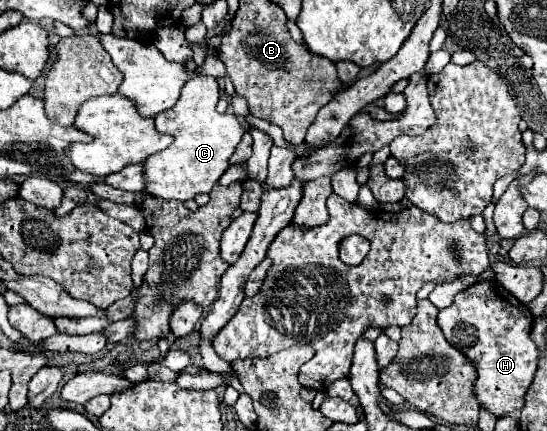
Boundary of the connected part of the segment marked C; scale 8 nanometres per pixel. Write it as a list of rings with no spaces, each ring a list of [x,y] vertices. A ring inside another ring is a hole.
[[[200,73],[198,77],[190,79],[184,85],[182,97],[172,109],[166,109],[166,113],[158,113],[158,117],[154,117],[156,129],[160,133],[174,137],[174,141],[170,143],[168,149],[150,155],[142,163],[142,167],[146,169],[144,177],[148,195],[188,201],[200,193],[210,193],[212,185],[228,169],[228,159],[234,153],[246,129],[236,115],[216,111],[218,99],[220,99],[220,87],[216,79]]]

